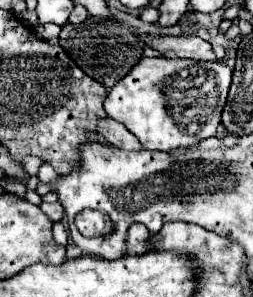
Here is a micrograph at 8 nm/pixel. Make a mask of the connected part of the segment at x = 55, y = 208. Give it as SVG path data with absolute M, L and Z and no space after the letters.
M42 202L42 212L44 214L48 214L48 218L52 220L52 222L60 222L62 220L62 216L64 216L64 208L62 208L62 204L60 202L52 202L52 204L48 204L48 202Z

